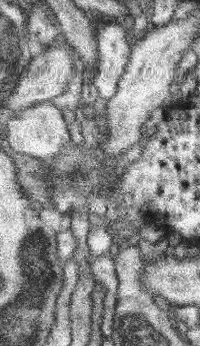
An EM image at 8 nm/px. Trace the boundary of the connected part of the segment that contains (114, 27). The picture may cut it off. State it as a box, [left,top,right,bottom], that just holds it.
[93,21,134,100]

